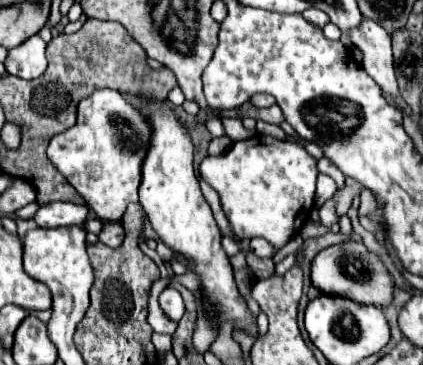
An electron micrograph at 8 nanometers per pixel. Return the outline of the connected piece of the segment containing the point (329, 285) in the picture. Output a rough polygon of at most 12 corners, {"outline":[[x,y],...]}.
{"outline":[[346,240],[312,260],[312,286],[374,306],[394,284],[364,242]]}

